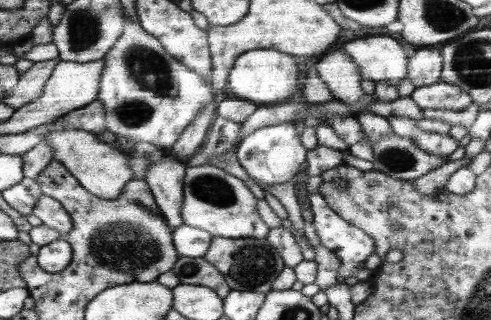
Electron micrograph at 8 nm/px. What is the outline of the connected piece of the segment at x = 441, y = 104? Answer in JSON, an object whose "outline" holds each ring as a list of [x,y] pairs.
{"outline":[[[442,80],[430,86],[416,87],[409,97],[422,109],[462,110],[473,103],[471,93],[461,89],[458,85]]]}

